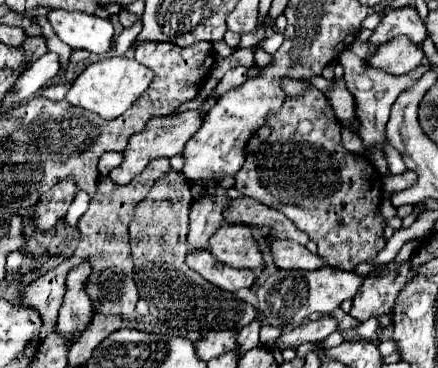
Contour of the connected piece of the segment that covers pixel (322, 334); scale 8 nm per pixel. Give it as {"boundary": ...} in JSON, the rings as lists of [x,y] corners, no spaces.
{"boundary":[[[321,316],[319,320],[309,320],[293,328],[291,332],[281,334],[281,338],[277,340],[277,348],[285,350],[285,348],[297,348],[305,342],[317,342],[317,340],[327,338],[337,328],[339,328],[339,322],[333,316]]]}

